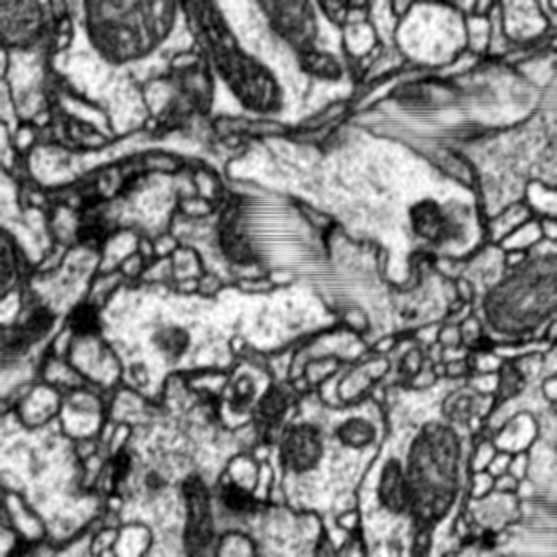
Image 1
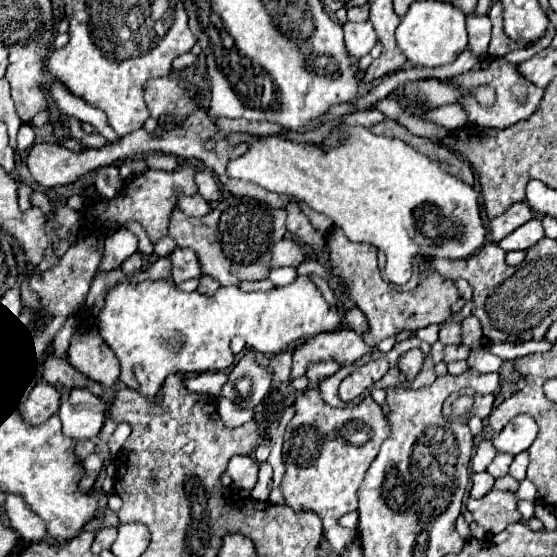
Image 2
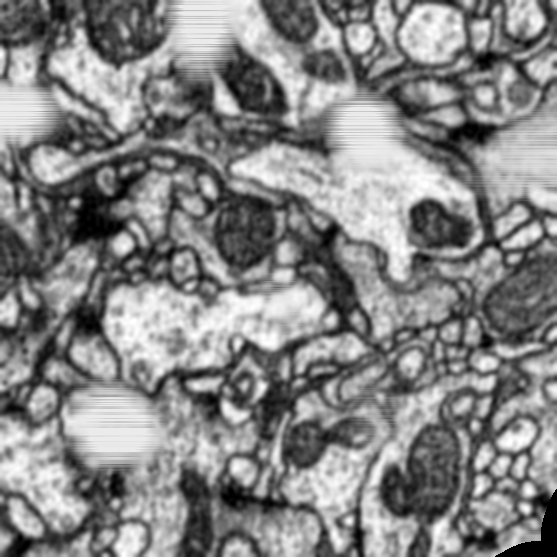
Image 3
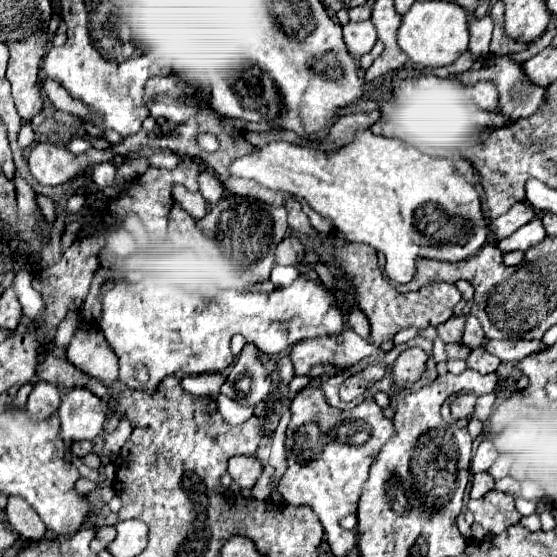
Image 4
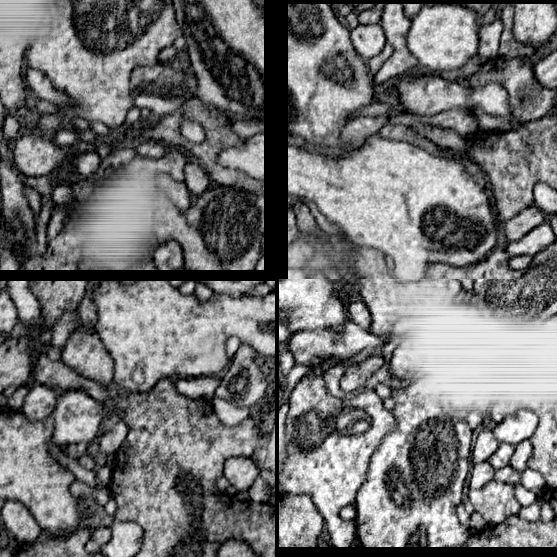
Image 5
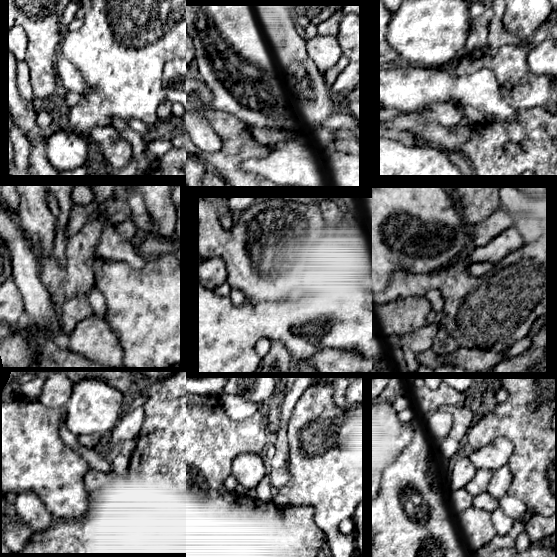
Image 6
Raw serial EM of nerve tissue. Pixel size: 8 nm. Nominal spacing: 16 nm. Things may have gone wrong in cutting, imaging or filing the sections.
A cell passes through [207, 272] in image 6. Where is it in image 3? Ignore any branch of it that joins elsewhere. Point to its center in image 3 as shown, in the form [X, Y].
[185, 265]

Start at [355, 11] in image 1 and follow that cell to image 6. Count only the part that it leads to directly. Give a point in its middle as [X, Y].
[331, 27]

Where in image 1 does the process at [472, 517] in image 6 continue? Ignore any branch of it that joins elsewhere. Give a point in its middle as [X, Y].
[492, 513]

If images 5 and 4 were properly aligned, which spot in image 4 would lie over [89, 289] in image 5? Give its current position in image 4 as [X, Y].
[93, 287]

